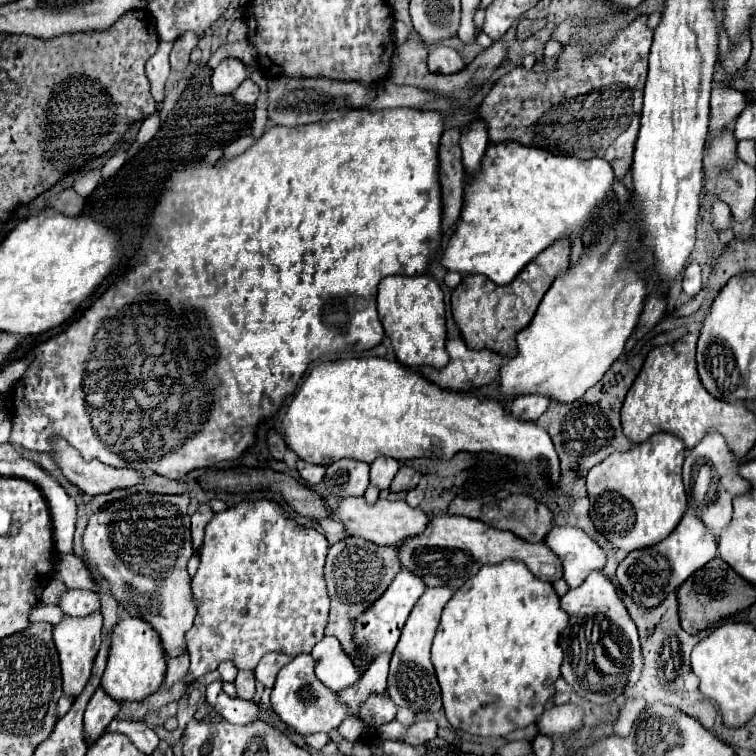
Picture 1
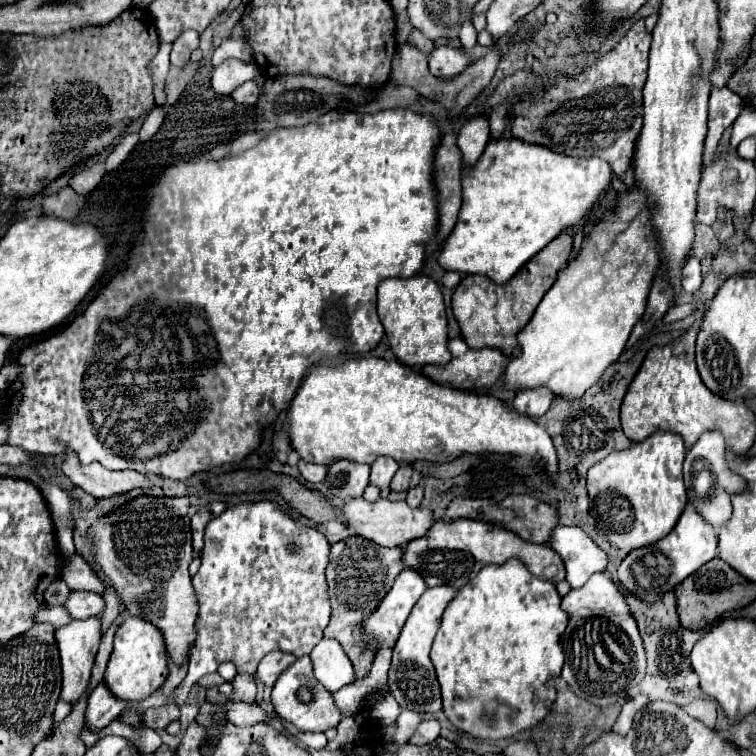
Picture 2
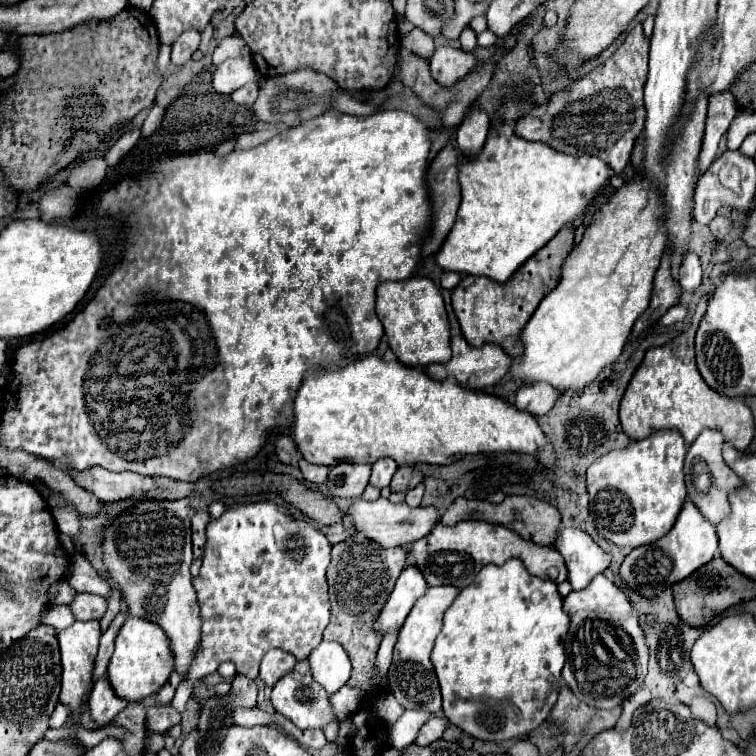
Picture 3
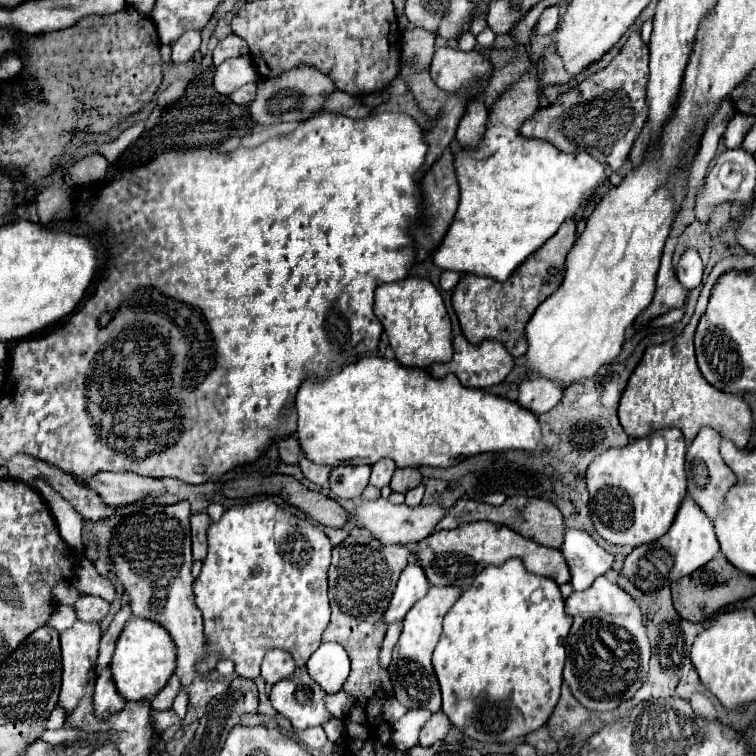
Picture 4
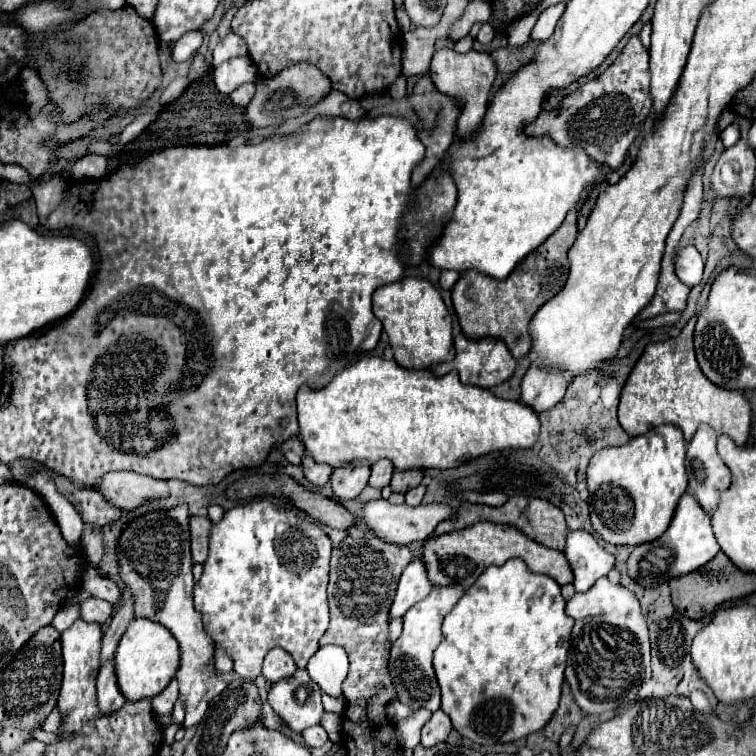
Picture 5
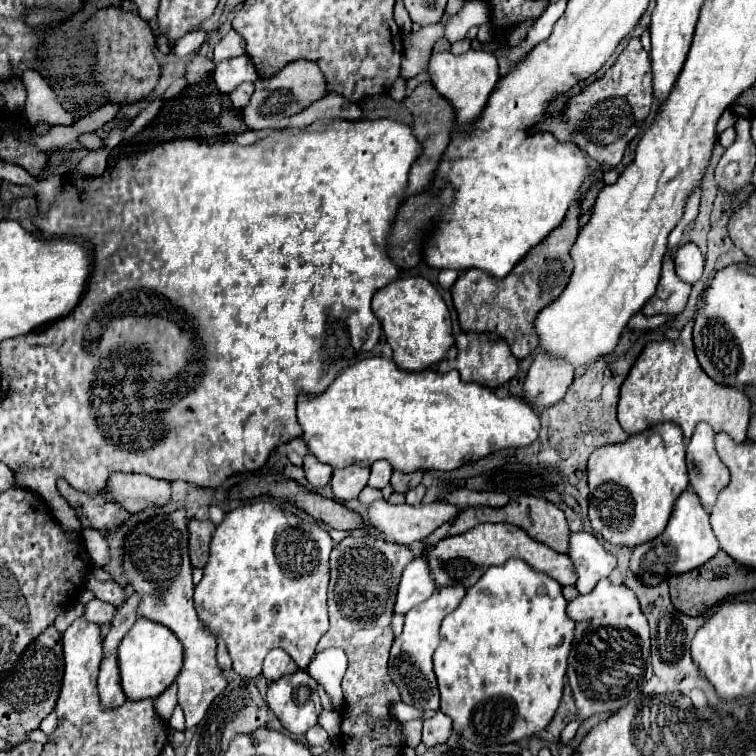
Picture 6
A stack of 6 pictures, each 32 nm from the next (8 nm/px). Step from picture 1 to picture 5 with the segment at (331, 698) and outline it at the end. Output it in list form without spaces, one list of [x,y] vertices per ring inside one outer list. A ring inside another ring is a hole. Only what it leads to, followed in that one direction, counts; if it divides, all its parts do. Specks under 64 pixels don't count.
[[[296,670],[292,676],[274,682],[268,690],[268,704],[296,734],[320,724],[324,714],[320,688],[306,670]]]

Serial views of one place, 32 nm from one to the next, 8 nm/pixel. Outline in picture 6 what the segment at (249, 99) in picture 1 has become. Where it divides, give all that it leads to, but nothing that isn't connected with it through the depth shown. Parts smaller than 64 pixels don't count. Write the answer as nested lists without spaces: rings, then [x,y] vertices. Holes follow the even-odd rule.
[[[250,82],[240,84],[236,90],[232,90],[232,92],[230,92],[232,106],[234,106],[234,108],[244,108],[244,106],[250,102],[252,92],[254,92],[254,84],[250,84]]]

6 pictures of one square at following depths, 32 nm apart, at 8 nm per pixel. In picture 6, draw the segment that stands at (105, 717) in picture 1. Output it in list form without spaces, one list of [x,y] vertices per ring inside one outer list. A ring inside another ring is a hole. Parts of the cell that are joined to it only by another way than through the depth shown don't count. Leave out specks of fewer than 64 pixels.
[[[116,652],[102,658],[100,674],[98,674],[98,692],[104,708],[118,708],[126,702],[124,690],[120,688],[120,670],[118,670]]]

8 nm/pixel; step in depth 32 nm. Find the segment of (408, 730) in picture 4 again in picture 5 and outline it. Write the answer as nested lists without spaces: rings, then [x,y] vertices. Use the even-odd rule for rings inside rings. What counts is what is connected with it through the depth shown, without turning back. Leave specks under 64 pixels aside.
[[[418,710],[414,716],[410,716],[408,720],[400,720],[396,724],[398,730],[398,742],[400,748],[416,748],[420,744],[420,730],[424,726],[424,722],[431,718],[432,712],[430,710]]]

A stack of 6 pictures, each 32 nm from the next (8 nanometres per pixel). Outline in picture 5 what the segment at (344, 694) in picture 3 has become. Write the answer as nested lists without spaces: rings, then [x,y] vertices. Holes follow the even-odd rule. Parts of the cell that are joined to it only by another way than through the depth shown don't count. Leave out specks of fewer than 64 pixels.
[[[322,692],[322,704],[324,704],[324,708],[328,710],[328,712],[336,712],[336,714],[344,714],[344,710],[346,710],[346,700],[344,700],[344,696],[340,696],[340,698],[330,698],[326,692]]]

